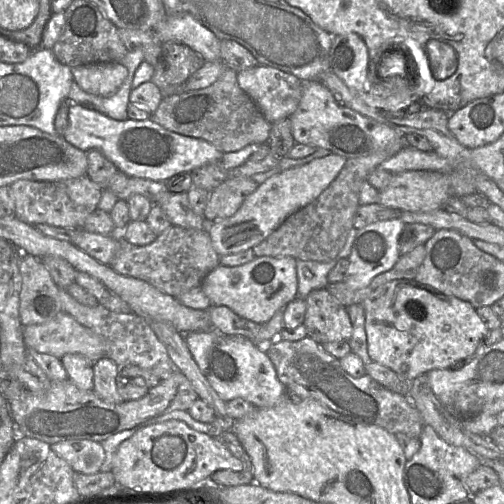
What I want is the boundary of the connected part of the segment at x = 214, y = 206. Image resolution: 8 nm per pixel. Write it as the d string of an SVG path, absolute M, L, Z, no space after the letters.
M229 177L211 191L204 218L207 223L232 216L259 185L251 177Z

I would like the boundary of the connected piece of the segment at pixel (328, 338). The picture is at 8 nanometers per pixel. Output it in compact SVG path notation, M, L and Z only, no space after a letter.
M327 290L311 291L305 298L304 326L307 336L319 344L348 341L353 334L347 307Z

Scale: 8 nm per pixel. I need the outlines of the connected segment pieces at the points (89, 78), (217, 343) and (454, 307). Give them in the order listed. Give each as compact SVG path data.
M95 63L72 68L74 81L86 92L98 96L111 96L128 75L120 63Z
M214 329L186 333L184 339L198 367L222 400L242 398L257 408L269 408L286 395L287 389L278 379L264 345L240 335L223 335Z
M399 279L383 284L374 290L362 305L369 356L374 362L390 368L409 381L434 369L459 366L475 354L489 332L471 303L445 295L415 279Z

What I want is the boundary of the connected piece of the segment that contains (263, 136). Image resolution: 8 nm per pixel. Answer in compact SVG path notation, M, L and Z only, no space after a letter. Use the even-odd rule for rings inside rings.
M225 68L220 77L206 88L165 96L151 115L151 119L167 130L203 139L222 153L236 152L249 144L266 143L271 130L271 123L266 120L255 102L240 88L237 72L231 68Z

